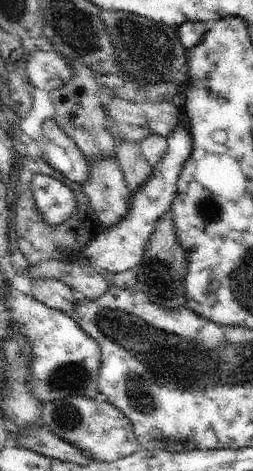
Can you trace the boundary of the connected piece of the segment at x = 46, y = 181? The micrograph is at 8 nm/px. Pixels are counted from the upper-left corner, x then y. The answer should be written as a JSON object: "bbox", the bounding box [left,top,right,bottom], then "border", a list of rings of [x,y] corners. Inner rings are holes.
{"bbox":[30,174,77,227],"border":[[[48,174],[35,175],[30,182],[30,191],[46,225],[58,227],[77,212],[74,192],[59,179]]]}

